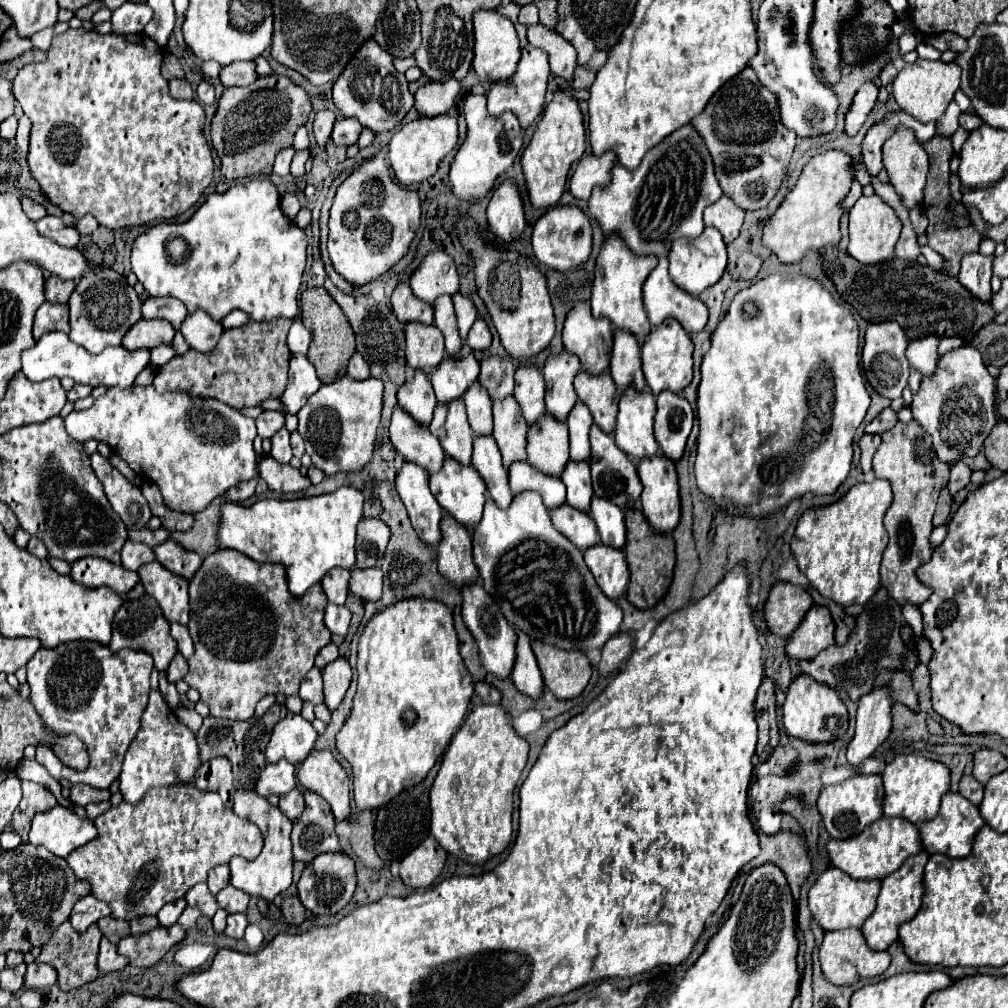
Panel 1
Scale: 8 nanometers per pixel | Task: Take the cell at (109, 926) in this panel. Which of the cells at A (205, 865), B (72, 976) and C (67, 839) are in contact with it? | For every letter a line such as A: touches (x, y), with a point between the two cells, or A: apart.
A: touches (120, 919)
B: touches (100, 929)
C: apart

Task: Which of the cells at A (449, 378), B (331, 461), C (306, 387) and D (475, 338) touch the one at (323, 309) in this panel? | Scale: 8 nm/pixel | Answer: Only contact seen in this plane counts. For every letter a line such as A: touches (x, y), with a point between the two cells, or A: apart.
A: apart
B: touches (334, 379)
C: touches (314, 368)
D: apart

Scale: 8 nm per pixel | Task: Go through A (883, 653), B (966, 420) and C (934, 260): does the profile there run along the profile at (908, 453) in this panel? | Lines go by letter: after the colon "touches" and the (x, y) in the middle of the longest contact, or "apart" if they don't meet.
A: touches (891, 596)
B: touches (931, 442)
C: apart

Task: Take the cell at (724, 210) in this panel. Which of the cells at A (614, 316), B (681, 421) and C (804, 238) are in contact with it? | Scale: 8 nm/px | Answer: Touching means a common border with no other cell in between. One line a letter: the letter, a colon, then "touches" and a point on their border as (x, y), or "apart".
A: apart
B: apart
C: apart

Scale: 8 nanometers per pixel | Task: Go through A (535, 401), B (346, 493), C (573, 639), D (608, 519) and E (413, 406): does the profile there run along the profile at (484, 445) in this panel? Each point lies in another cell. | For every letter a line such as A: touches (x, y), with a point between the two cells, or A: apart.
A: apart
B: apart
C: touches (497, 505)
D: apart
E: apart

